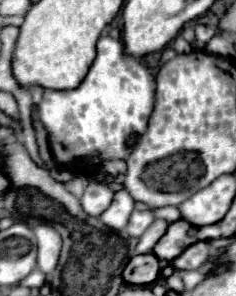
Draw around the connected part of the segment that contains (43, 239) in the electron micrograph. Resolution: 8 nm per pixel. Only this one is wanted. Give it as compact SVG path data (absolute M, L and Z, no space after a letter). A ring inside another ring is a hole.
M39 224L35 226L35 236L37 236L37 246L39 246L39 258L37 266L41 272L51 274L59 262L59 252L61 252L61 238L53 226Z

